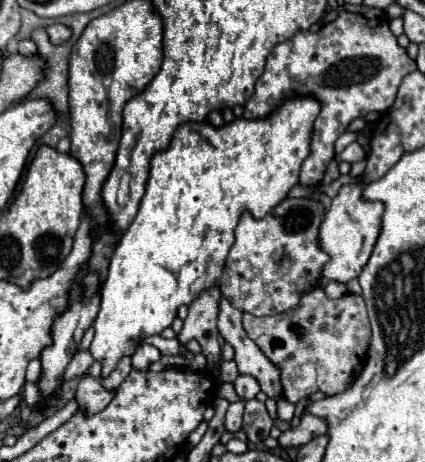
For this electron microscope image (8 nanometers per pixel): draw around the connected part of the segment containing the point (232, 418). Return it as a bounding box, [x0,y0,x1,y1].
[225,399,245,431]

